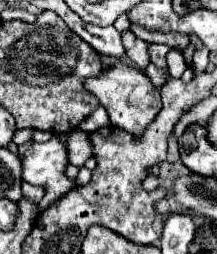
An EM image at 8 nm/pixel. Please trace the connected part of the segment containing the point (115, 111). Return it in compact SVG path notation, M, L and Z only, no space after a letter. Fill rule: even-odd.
M116 63L110 71L102 71L98 77L90 77L86 81L86 89L98 97L100 105L106 107L110 123L122 131L134 133L134 137L138 137L138 133L142 133L142 129L154 121L162 105L160 91L152 85L152 81L140 69L126 63Z

